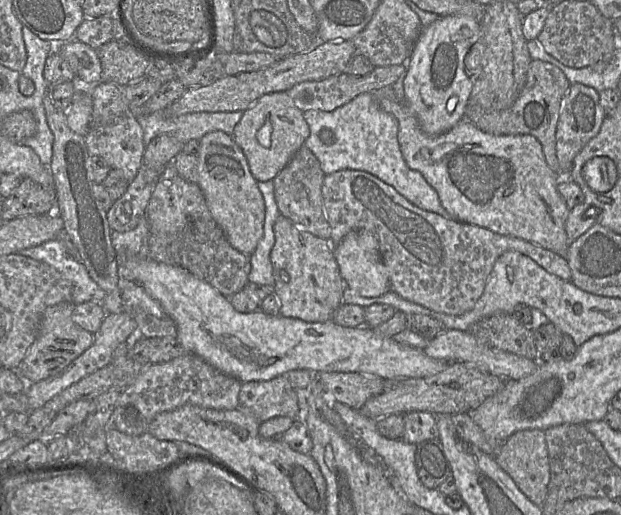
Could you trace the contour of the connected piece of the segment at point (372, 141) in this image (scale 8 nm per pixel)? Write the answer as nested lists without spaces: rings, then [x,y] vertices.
[[[391,87],[362,93],[333,111],[303,112],[310,131],[304,146],[318,159],[326,175],[344,169],[367,172],[392,186],[414,206],[452,219],[425,178],[407,166],[398,142],[398,121],[380,107],[382,98],[396,100]]]

